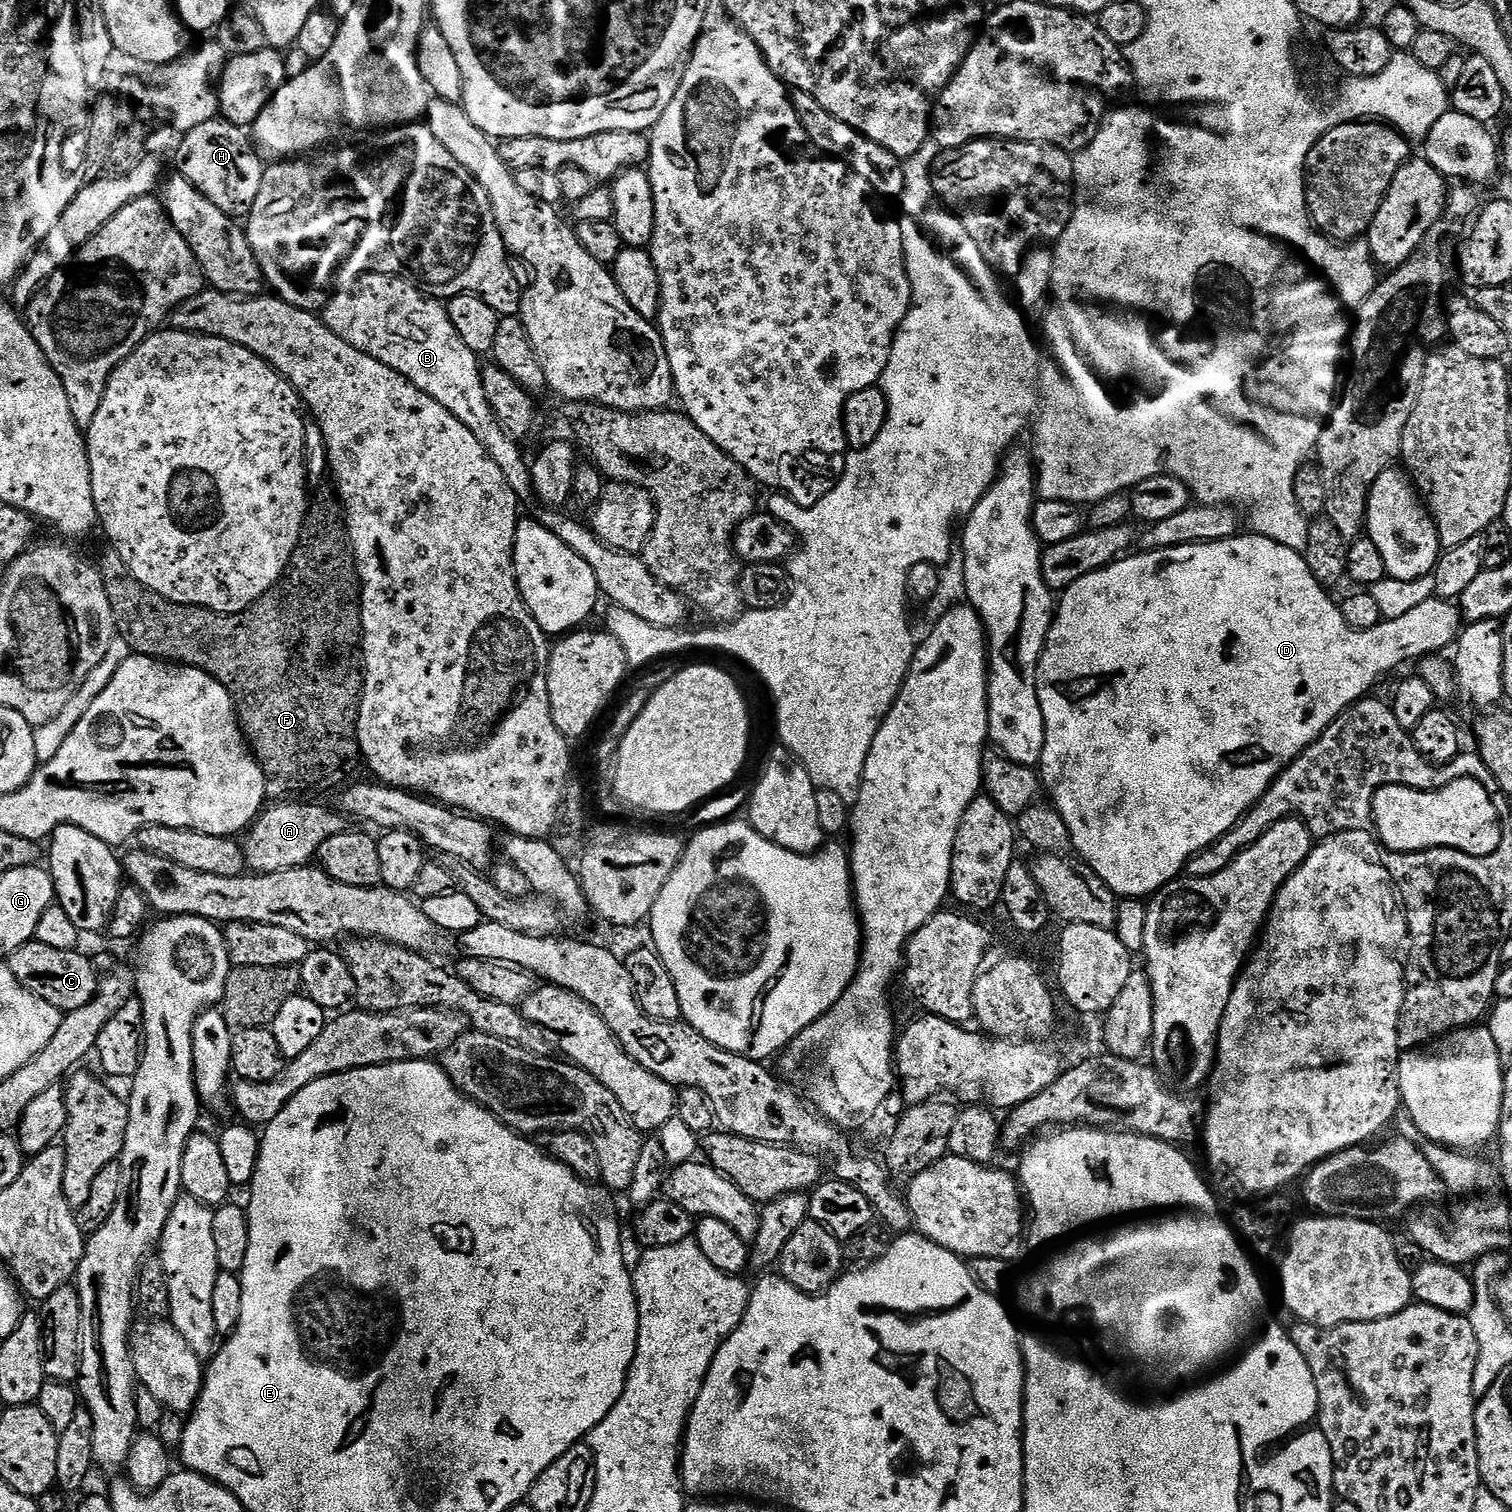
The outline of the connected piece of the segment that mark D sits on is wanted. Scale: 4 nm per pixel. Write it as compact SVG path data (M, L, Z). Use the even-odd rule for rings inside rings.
M1237 534L1230 537L1229 540L1219 540L1218 542L1210 542L1209 544L1187 544L1186 546L1163 548L1162 550L1154 550L1153 552L1137 551L1135 554L1129 554L1115 560L1113 564L1107 564L1102 570L1094 570L1090 574L1086 574L1086 578L1078 578L1078 582L1074 582L1074 586L1064 589L1058 603L1055 605L1052 625L1044 643L1042 658L1038 662L1038 674L1036 675L1038 702L1042 702L1042 718L1046 722L1046 746L1042 746L1042 758L1038 765L1038 775L1043 787L1046 789L1047 795L1048 792L1052 795L1051 803L1060 811L1062 818L1066 822L1066 826L1070 830L1072 848L1074 852L1077 852L1075 855L1083 863L1087 864L1090 870L1094 870L1094 874L1098 874L1098 878L1102 878L1102 882L1106 882L1108 889L1117 898L1148 898L1159 892L1161 888L1165 888L1171 880L1177 879L1187 869L1188 863L1191 862L1193 856L1197 856L1203 848L1209 848L1218 838L1225 836L1258 803L1262 798L1262 794L1266 794L1268 787L1279 778L1281 770L1286 766L1290 766L1290 762L1294 762L1294 758L1298 758L1298 754L1302 754L1308 749L1324 733L1326 726L1333 724L1351 704L1356 704L1359 700L1365 699L1371 693L1368 691L1387 672L1392 672L1395 668L1402 667L1407 660L1419 662L1426 656L1443 653L1445 651L1443 648L1451 649L1462 631L1462 617L1459 607L1453 601L1439 598L1421 602L1418 606L1414 606L1414 610L1402 614L1402 618L1394 618L1393 620L1383 619L1380 621L1380 624L1374 626L1372 629L1362 630L1352 628L1346 618L1343 617L1340 604L1328 597L1331 596L1329 589L1320 584L1318 578L1314 578L1314 574L1310 574L1310 566L1304 560L1301 553L1290 550L1290 546L1282 546L1265 536L1257 536L1255 534L1244 535Z

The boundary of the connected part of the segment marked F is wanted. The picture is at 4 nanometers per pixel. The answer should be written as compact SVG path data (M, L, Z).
M317 491L311 497L300 531L300 543L279 585L241 612L212 612L197 604L175 604L127 575L119 552L109 550L98 559L117 633L123 636L135 655L197 668L228 688L244 738L264 772L264 795L272 802L304 798L307 792L339 789L352 763L360 756L360 744L356 741L360 698L364 694L360 576L356 573L356 560L348 541L344 506L335 491L324 491Z

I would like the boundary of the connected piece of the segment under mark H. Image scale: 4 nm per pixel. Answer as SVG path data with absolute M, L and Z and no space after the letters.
M217 118L194 126L194 130L183 133L179 139L175 171L194 182L194 186L198 186L198 190L202 190L202 194L227 216L247 218L252 212L254 198L258 198L258 190L262 190L266 167L265 161L260 161L262 156L253 137L229 120Z

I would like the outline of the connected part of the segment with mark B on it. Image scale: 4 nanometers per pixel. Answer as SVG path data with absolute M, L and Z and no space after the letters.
M369 274L361 276L355 284L337 291L322 310L322 319L330 330L334 330L334 334L338 334L338 338L342 338L342 342L350 342L350 346L362 350L362 354L370 354L370 358L378 358L378 362L390 366L390 370L398 370L398 374L418 386L418 390L430 394L430 398L446 406L446 410L450 410L450 414L454 414L454 418L458 418L458 422L465 424L478 438L478 442L482 442L490 458L498 462L502 474L506 474L506 482L510 482L510 490L514 490L517 501L533 499L529 457L524 457L523 450L516 445L519 443L500 425L484 389L484 373L482 364L476 361L479 360L477 353L472 352L470 346L462 342L462 338L458 338L458 330L454 330L454 322L450 322L448 309L441 301L435 296L427 296L415 284L399 276Z

